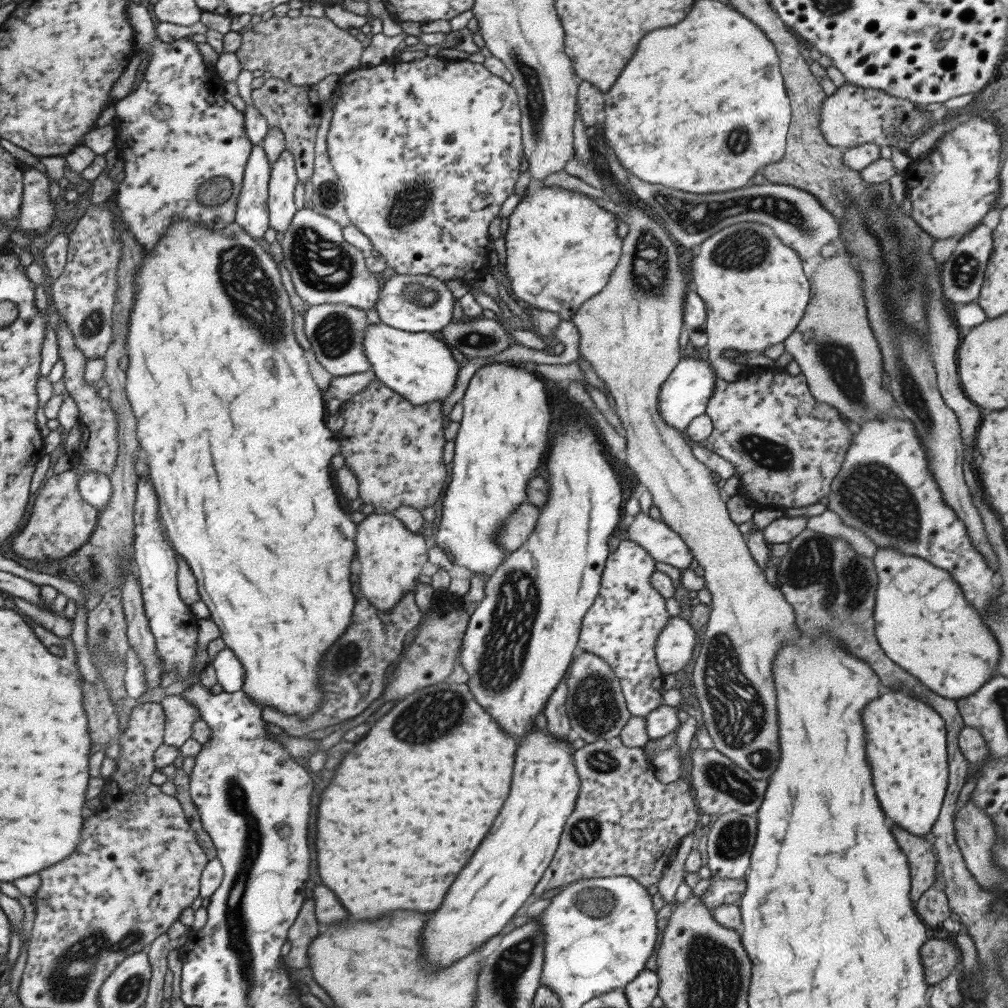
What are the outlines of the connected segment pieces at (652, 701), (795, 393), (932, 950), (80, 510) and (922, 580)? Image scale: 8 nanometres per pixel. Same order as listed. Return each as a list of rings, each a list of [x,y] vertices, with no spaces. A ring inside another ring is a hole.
[[[619,541],[603,568],[598,593],[581,621],[577,651],[602,658],[619,681],[630,716],[644,717],[661,705],[663,674],[655,660],[654,644],[670,616],[665,611],[664,598],[650,583],[655,562],[635,542]]]
[[[743,369],[733,382],[717,377],[704,413],[711,419],[713,430],[697,445],[733,463],[739,490],[756,510],[771,506],[783,509],[807,506],[827,496],[853,438],[841,422],[838,410],[811,396],[801,373],[795,376],[787,372],[772,375],[769,369]]]
[[[928,939],[923,942],[919,953],[919,961],[923,967],[923,980],[927,985],[935,984],[947,978],[959,960],[960,951],[945,939]]]
[[[71,467],[59,474],[52,475],[51,478],[44,483],[43,488],[39,493],[36,493],[32,513],[27,521],[27,526],[23,527],[19,536],[12,542],[14,552],[25,559],[32,561],[55,561],[63,556],[73,554],[88,538],[93,529],[98,517],[98,510],[87,504],[77,491],[76,472]]]
[[[879,548],[872,562],[877,575],[875,638],[885,656],[939,697],[956,702],[971,696],[993,676],[991,668],[997,665],[1000,650],[994,635],[963,600],[962,590],[951,574],[894,548]],[[937,586],[939,610],[933,610],[927,606],[927,598]]]

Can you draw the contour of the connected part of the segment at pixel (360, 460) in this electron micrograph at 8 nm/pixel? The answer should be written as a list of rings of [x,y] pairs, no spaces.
[[[371,379],[362,391],[350,397],[349,402],[341,404],[338,414],[343,418],[343,427],[335,436],[339,443],[339,455],[343,457],[343,464],[357,479],[357,495],[361,502],[371,504],[373,513],[391,514],[400,506],[410,506],[422,512],[426,506],[433,506],[435,500],[442,496],[447,468],[441,459],[445,440],[439,401],[415,406],[387,388],[380,380]]]

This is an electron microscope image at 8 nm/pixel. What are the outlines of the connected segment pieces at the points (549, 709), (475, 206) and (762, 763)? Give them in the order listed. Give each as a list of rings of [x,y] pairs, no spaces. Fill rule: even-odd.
[[[563,676],[542,710],[546,718],[548,734],[558,738],[558,740],[572,738],[565,710],[565,696],[567,696],[567,687],[565,677]]]
[[[425,56],[395,64],[381,63],[372,67],[355,68],[340,76],[337,89],[330,99],[333,102],[333,113],[326,134],[326,149],[344,195],[346,216],[350,225],[359,229],[370,240],[372,248],[385,259],[387,270],[399,274],[431,275],[440,281],[460,280],[463,283],[474,282],[489,273],[487,254],[491,248],[491,240],[488,226],[497,216],[505,198],[514,192],[515,181],[520,175],[520,110],[513,86],[488,72],[481,63],[467,59],[453,61]]]
[[[601,175],[600,188],[609,195],[611,202],[615,204],[622,204],[627,209],[627,216],[622,220],[616,217],[618,222],[627,224],[627,233],[622,238],[621,252],[615,265],[615,268],[611,271],[611,274],[607,277],[605,286],[594,297],[588,298],[573,314],[571,321],[575,325],[577,332],[579,333],[578,349],[580,355],[589,362],[592,370],[594,370],[597,378],[603,381],[604,387],[611,395],[611,400],[615,404],[615,413],[619,418],[621,424],[621,436],[626,440],[625,446],[625,463],[624,465],[631,468],[634,478],[637,478],[638,485],[641,486],[651,495],[652,504],[655,505],[660,512],[661,520],[671,529],[676,532],[685,542],[685,546],[689,548],[693,559],[697,561],[699,567],[703,569],[703,578],[705,581],[704,586],[707,588],[711,597],[711,611],[709,613],[707,625],[703,637],[700,638],[698,643],[697,657],[695,657],[695,664],[693,664],[693,670],[691,670],[691,680],[695,688],[695,694],[697,702],[699,702],[699,708],[702,712],[702,720],[710,736],[713,749],[719,751],[723,756],[730,758],[740,769],[749,773],[751,778],[755,780],[768,779],[771,773],[775,770],[779,760],[779,746],[777,746],[777,720],[775,720],[775,689],[773,688],[772,677],[772,662],[774,656],[783,645],[790,645],[791,643],[797,643],[800,639],[803,639],[803,635],[796,627],[794,619],[794,612],[791,605],[783,598],[781,591],[778,587],[771,586],[765,578],[764,571],[757,567],[757,563],[753,559],[753,556],[749,555],[749,551],[746,542],[743,541],[743,536],[737,529],[737,525],[729,518],[725,498],[721,490],[718,490],[715,482],[711,479],[711,471],[701,464],[701,462],[695,460],[692,454],[693,444],[688,440],[685,434],[681,431],[677,431],[675,426],[669,427],[669,424],[665,423],[658,413],[658,392],[659,387],[664,383],[664,380],[668,377],[672,368],[679,362],[679,334],[681,334],[681,327],[685,325],[682,323],[682,310],[683,301],[686,290],[688,289],[687,282],[683,281],[683,274],[681,269],[677,265],[677,251],[675,242],[670,238],[668,233],[654,222],[651,218],[648,218],[643,211],[637,206],[633,206],[629,200],[621,196],[621,193],[613,185],[609,177],[603,177]]]

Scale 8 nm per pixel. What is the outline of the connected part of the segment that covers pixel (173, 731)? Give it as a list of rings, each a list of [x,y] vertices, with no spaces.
[[[169,696],[159,704],[164,712],[164,731],[162,742],[179,748],[185,739],[190,738],[191,723],[200,719],[196,708],[181,696]]]

